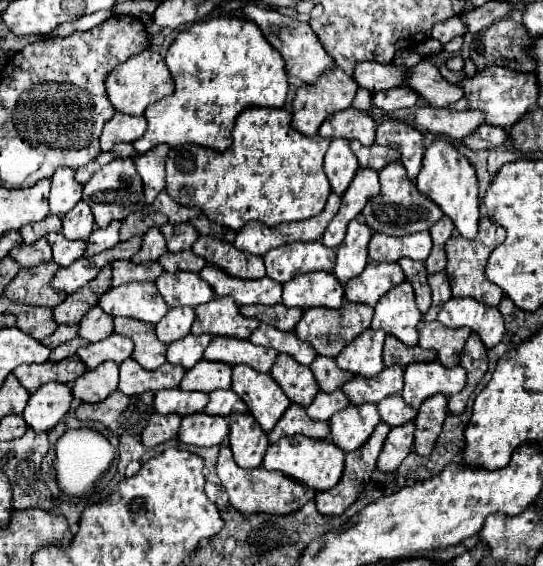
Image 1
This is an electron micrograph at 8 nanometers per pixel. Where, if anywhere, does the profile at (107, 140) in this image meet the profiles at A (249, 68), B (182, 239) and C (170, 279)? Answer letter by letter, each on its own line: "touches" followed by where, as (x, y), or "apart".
A: touches (144, 131)
B: apart
C: apart

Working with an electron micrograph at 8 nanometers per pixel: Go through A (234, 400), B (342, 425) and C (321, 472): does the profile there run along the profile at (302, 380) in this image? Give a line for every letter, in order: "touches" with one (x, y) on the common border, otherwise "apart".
A: apart
B: apart
C: apart

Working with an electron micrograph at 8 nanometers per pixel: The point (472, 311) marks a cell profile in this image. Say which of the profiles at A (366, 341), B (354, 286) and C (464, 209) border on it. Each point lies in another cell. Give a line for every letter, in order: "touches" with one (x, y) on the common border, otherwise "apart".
A: apart
B: apart
C: apart

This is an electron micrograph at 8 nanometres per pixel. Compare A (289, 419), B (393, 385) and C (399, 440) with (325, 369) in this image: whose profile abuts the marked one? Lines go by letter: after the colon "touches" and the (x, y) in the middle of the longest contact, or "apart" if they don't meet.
A: apart
B: touches (347, 381)
C: apart

